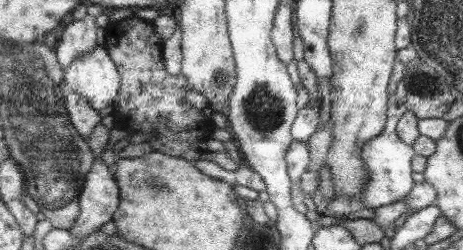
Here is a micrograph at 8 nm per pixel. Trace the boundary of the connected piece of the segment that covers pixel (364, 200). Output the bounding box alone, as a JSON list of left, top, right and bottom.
[328,80,415,218]

